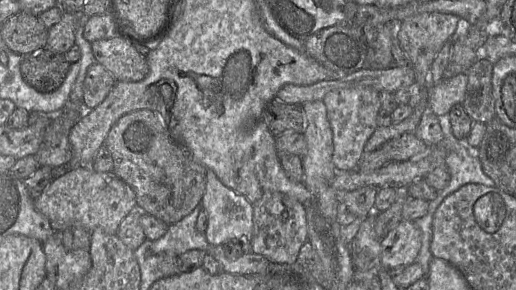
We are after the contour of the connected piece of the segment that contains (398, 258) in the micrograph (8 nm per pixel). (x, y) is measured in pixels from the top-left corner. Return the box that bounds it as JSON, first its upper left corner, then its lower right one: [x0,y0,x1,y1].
[381,220,421,270]

